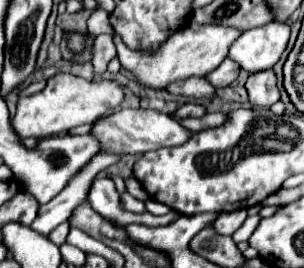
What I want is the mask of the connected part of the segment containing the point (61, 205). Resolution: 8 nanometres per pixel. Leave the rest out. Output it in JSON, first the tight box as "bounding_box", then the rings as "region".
{"bounding_box":[30,152,120,234],"region":[[[98,152],[78,174],[74,174],[74,178],[68,180],[66,188],[54,196],[48,204],[38,208],[38,216],[36,220],[30,224],[32,230],[40,232],[40,234],[50,234],[50,230],[54,230],[58,224],[66,222],[68,216],[72,214],[72,210],[86,200],[88,196],[88,188],[92,184],[92,178],[100,172],[106,170],[108,166],[116,164],[120,160],[118,154],[112,152]]]}

